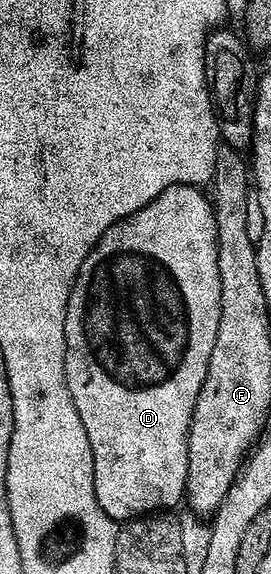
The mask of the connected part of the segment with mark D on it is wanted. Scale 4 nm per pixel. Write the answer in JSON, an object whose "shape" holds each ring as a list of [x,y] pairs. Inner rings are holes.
{"shape":[[[171,185],[166,191],[162,191],[162,195],[158,195],[150,203],[146,203],[146,207],[142,207],[138,211],[134,211],[128,217],[124,217],[121,221],[115,221],[109,229],[104,232],[102,239],[98,239],[98,243],[90,251],[90,255],[86,255],[86,259],[82,263],[82,267],[76,276],[74,287],[70,291],[70,299],[66,307],[66,359],[64,360],[64,378],[66,379],[66,387],[70,387],[70,395],[74,399],[74,407],[78,407],[78,415],[82,415],[82,427],[86,427],[86,439],[90,439],[90,451],[94,455],[94,495],[98,499],[98,507],[102,507],[102,511],[106,515],[110,515],[112,520],[117,523],[125,523],[133,518],[143,517],[147,514],[155,514],[157,511],[175,510],[176,504],[185,500],[184,484],[186,483],[186,475],[188,474],[188,432],[190,431],[190,423],[194,415],[194,403],[200,394],[202,383],[206,379],[206,371],[210,363],[210,355],[214,351],[214,339],[218,335],[218,319],[220,318],[220,276],[218,275],[218,239],[216,238],[216,220],[214,219],[214,211],[212,210],[212,202],[206,196],[203,188],[195,185]]]}

